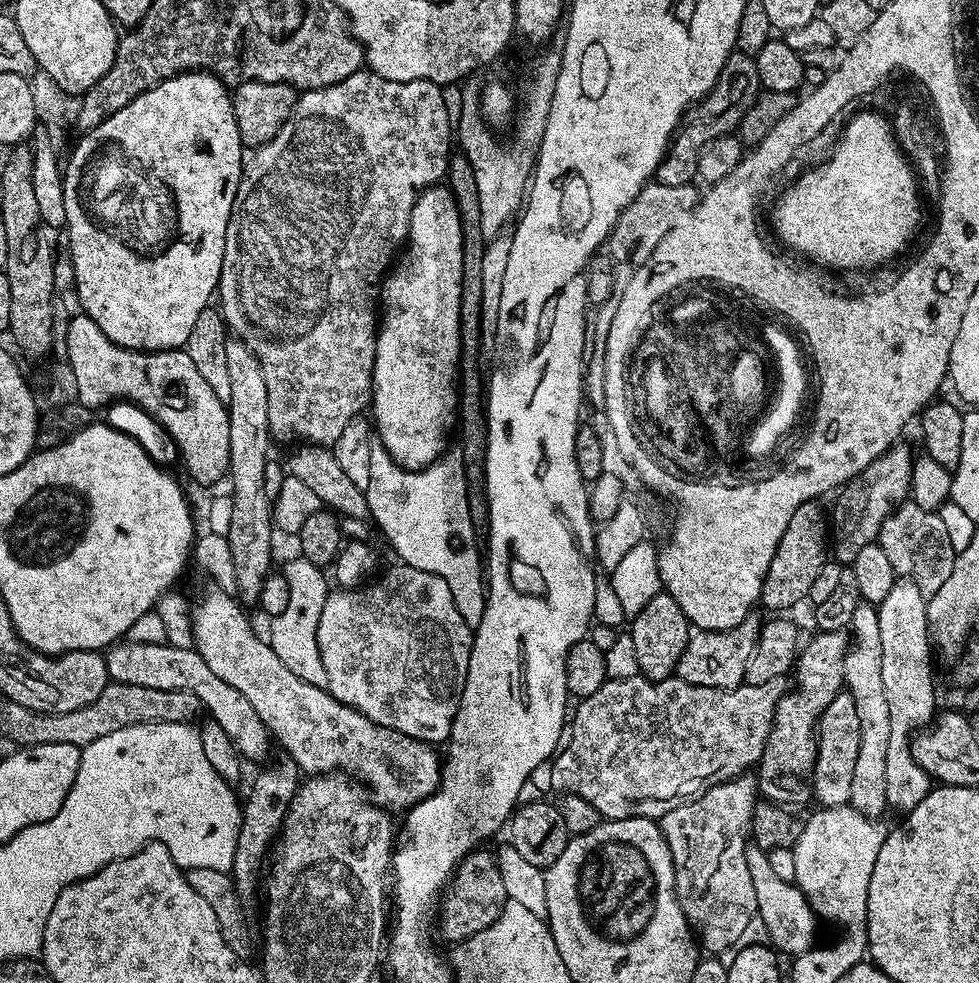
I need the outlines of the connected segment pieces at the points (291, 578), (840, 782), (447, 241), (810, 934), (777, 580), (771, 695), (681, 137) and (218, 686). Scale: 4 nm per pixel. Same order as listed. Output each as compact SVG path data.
M295 558L289 562L282 573L289 584L289 601L286 608L277 616L271 617L272 637L270 643L274 654L282 658L282 666L290 670L298 678L323 688L326 685L326 670L322 666L322 658L318 654L318 618L322 618L322 606L330 591L329 585L324 585L325 573L314 567L306 559Z
M841 690L820 715L816 742L816 765L812 771L812 794L817 805L826 808L845 807L852 799L850 782L854 782L854 762L858 759L860 723L858 710L854 710L854 698L847 690Z
M433 186L417 195L410 214L406 247L380 285L382 319L376 333L370 420L379 447L387 450L393 462L402 468L429 468L449 447L448 423L451 420L453 423L458 416L461 298L462 224L456 200L447 187Z
M755 846L745 847L744 861L752 882L752 894L756 897L756 910L766 924L771 943L781 953L782 951L792 952L791 954L807 952L817 943L818 917L812 911L811 901L804 896L801 888L796 887L795 883L783 881L774 874L773 867L768 861L768 853L764 849Z
M817 501L800 503L798 509L790 516L786 531L782 534L774 558L767 568L766 578L763 580L760 602L770 610L786 610L800 600L805 601L810 586L828 561L830 526L827 513L825 509L823 512L820 506Z
M631 676L630 678L622 678L621 680L610 680L607 679L604 681L604 684L601 688L599 688L594 694L590 694L589 696L583 697L579 701L580 704L575 705L574 711L570 716L570 724L576 727L576 733L573 734L572 737L569 735L567 737L566 743L555 753L554 759L551 761L550 769L552 768L552 773L549 774L548 780L553 784L554 787L557 788L557 793L567 794L569 796L581 796L582 798L586 798L586 802L590 802L590 806L594 806L600 812L601 817L605 820L625 820L626 818L630 818L631 816L647 816L656 818L661 814L666 813L671 810L671 808L676 807L677 804L689 799L695 798L700 795L701 792L705 792L707 788L712 788L716 784L722 784L725 780L732 780L734 777L747 773L749 771L748 768L751 766L759 765L760 763L760 755L762 754L762 750L766 746L766 738L770 734L770 730L772 729L772 719L774 718L774 714L776 713L776 704L780 699L784 696L784 693L789 691L790 684L787 679L781 678L778 680L766 680L763 682L744 682L741 683L739 688L711 688L710 686L702 686L701 684L691 684L690 682L686 682L685 680L679 678L669 678L666 680L647 680L645 676Z
M733 51L728 65L721 70L716 85L708 91L704 99L683 117L677 127L672 143L664 153L664 160L656 167L655 183L662 186L686 186L697 179L698 158L700 152L710 142L722 140L733 135L732 132L744 123L746 110L754 106L762 91L758 66L755 59L740 51Z
M120 642L107 649L104 661L109 681L130 686L150 686L150 690L183 688L193 692L200 699L203 711L208 712L207 715L216 720L218 726L222 726L222 730L226 730L233 749L245 761L265 759L263 756L268 752L270 733L265 728L262 718L258 718L254 706L250 706L250 701L243 694L238 694L234 686L222 682L222 678L218 678L218 674L214 674L214 670L210 670L210 666L202 662L195 647L176 649L168 643L136 645Z

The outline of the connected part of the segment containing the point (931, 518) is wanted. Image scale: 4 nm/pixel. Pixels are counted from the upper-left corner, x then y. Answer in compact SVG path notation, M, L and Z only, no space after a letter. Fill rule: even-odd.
M905 502L888 515L886 522L882 522L882 530L878 537L878 543L890 560L895 575L905 580L912 580L918 586L918 590L924 592L925 597L934 595L942 586L942 582L950 578L950 570L954 570L956 561L957 549L952 548L952 536L948 533L948 524L940 515L939 511L931 512L917 504Z

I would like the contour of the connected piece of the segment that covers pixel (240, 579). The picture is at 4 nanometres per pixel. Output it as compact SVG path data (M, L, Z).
M229 339L226 346L226 363L230 373L230 398L226 401L228 417L230 418L230 462L228 463L227 479L232 480L232 513L230 528L227 535L230 548L230 558L233 559L234 578L236 579L235 595L244 606L259 605L259 595L262 594L263 582L269 576L272 567L272 510L270 507L270 488L268 492L268 395L266 380L262 378L262 368L258 358L248 349L243 340Z

